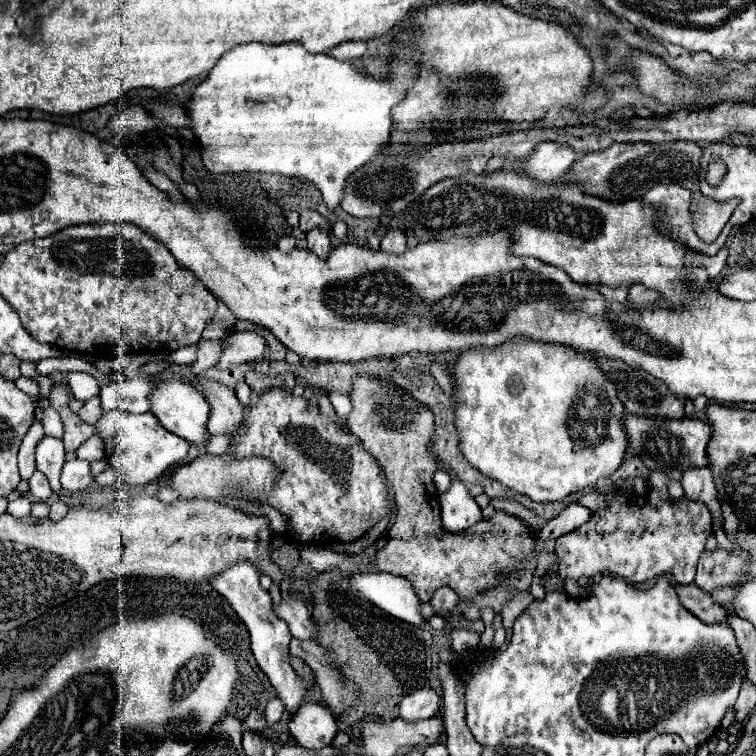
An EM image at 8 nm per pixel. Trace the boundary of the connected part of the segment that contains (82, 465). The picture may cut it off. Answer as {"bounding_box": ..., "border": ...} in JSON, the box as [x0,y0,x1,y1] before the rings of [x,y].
{"bounding_box":[62,459,96,493],"border":[[[72,459],[64,463],[62,469],[62,489],[68,493],[86,491],[96,483],[96,477],[90,471],[90,463],[82,459]]]}

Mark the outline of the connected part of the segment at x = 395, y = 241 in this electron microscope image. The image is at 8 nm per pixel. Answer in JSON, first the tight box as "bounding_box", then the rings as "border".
{"bounding_box":[382,227,406,253],"border":[[[390,227],[384,237],[382,237],[382,251],[390,251],[390,253],[402,253],[406,251],[406,235],[402,229],[398,227]]]}

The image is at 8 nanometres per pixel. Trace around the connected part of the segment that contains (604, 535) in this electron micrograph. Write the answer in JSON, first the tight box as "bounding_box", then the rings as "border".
{"bounding_box":[556,473,712,585],"border":[[[652,473],[650,477],[650,495],[648,495],[648,503],[638,507],[628,503],[628,497],[622,493],[616,495],[608,495],[608,507],[598,509],[592,513],[592,517],[576,531],[556,539],[556,555],[558,555],[558,579],[566,581],[566,579],[592,579],[598,573],[612,573],[622,577],[628,583],[642,583],[654,577],[660,577],[664,573],[674,575],[676,583],[680,585],[688,585],[694,582],[696,568],[700,553],[704,551],[704,543],[708,539],[708,535],[712,533],[712,517],[710,511],[704,503],[700,501],[690,501],[690,499],[680,499],[674,505],[668,503],[668,493],[666,493],[666,483],[672,479],[680,479],[680,473]]]}

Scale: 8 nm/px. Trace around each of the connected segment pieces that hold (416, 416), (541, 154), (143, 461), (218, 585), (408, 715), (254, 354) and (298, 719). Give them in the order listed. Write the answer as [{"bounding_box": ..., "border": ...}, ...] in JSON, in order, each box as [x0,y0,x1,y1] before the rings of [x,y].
[{"bounding_box":[346,375,534,601],"border":[[[366,375],[354,377],[350,401],[354,409],[346,423],[362,441],[364,449],[382,465],[396,503],[396,519],[388,533],[390,541],[376,555],[378,569],[410,581],[420,601],[430,601],[432,591],[442,585],[470,599],[512,573],[524,555],[534,549],[534,539],[524,521],[504,511],[496,511],[494,517],[482,519],[462,533],[442,529],[438,491],[434,485],[438,463],[430,453],[434,413],[394,383]]]},{"bounding_box":[518,143,576,183],"border":[[[540,143],[518,169],[530,179],[536,179],[540,183],[554,183],[564,173],[568,173],[568,167],[576,161],[576,153],[572,147],[558,145],[558,143]]]},{"bounding_box":[98,411,190,487],"border":[[[108,411],[98,421],[98,433],[104,439],[104,449],[110,465],[120,475],[120,479],[132,487],[148,485],[176,471],[190,451],[190,443],[176,437],[174,433],[168,433],[150,411],[138,415],[128,411]]]},{"bounding_box":[210,561,312,713],"border":[[[240,561],[240,563],[234,563],[232,567],[224,569],[222,573],[214,575],[210,579],[210,585],[220,593],[224,595],[224,599],[232,605],[232,609],[238,613],[238,617],[246,623],[248,631],[250,631],[250,647],[252,647],[252,653],[256,657],[256,663],[260,665],[260,669],[268,675],[272,687],[276,689],[278,697],[286,703],[286,709],[288,713],[296,713],[302,703],[306,701],[306,697],[310,695],[310,689],[312,685],[308,685],[302,677],[298,677],[290,663],[288,663],[288,643],[292,639],[292,635],[288,633],[288,627],[284,625],[284,621],[280,621],[274,613],[272,613],[272,599],[270,599],[270,593],[264,591],[258,583],[258,569],[248,563],[248,561]]]},{"bounding_box":[398,689,440,721],"border":[[[422,689],[422,691],[416,691],[412,695],[406,695],[398,703],[398,711],[400,711],[400,717],[404,721],[430,719],[436,715],[438,707],[440,707],[440,697],[430,689]]]},{"bounding_box":[216,331,264,369],"border":[[[234,331],[232,337],[228,337],[228,341],[222,343],[222,355],[220,361],[216,363],[218,369],[226,369],[232,365],[240,365],[240,363],[250,363],[256,361],[258,357],[262,357],[264,353],[264,339],[256,333],[248,333],[248,331]]]},{"bounding_box":[290,703,336,749],"border":[[[304,703],[304,709],[300,709],[300,713],[292,715],[290,719],[290,735],[306,749],[328,747],[336,733],[336,717],[328,707],[318,703]]]}]

